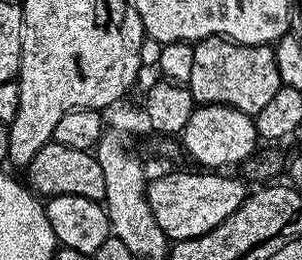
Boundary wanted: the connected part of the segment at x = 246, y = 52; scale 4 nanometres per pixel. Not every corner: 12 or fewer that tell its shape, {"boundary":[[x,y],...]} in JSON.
{"boundary":[[194,45],[194,103],[255,116],[282,86],[272,45]]}

